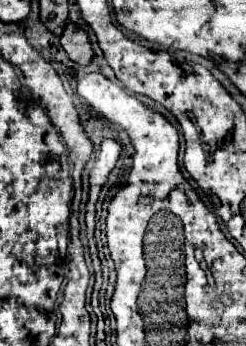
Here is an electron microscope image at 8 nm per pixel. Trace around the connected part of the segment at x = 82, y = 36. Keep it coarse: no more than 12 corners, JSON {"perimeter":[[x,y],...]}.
{"perimeter":[[66,23],[60,43],[78,65],[88,65],[92,47],[84,29]]}

